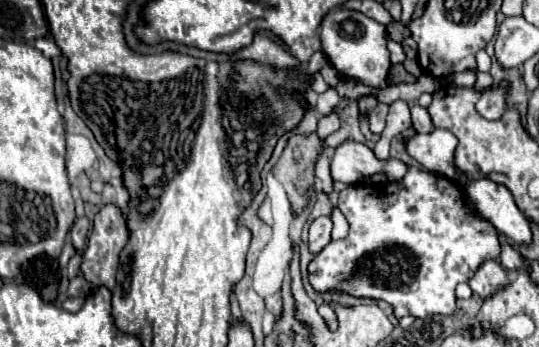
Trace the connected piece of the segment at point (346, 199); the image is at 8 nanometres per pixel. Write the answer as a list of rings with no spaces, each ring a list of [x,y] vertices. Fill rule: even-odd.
[[[410,167],[408,177],[400,185],[378,183],[378,185],[350,185],[340,193],[340,211],[350,223],[350,233],[342,241],[328,243],[318,257],[310,263],[310,283],[322,293],[338,289],[354,297],[384,299],[392,309],[394,317],[406,317],[406,307],[438,307],[438,315],[452,315],[456,311],[456,285],[468,281],[478,267],[488,259],[498,259],[500,243],[492,225],[488,223],[488,233],[464,217],[460,209],[460,191],[446,177],[436,177],[434,173]]]

